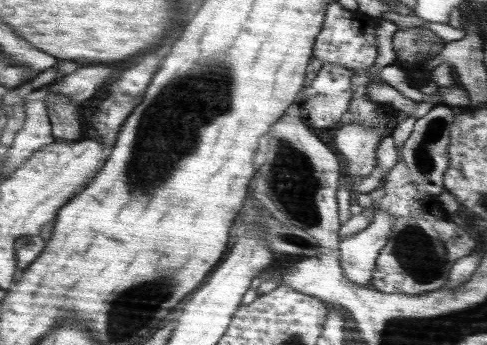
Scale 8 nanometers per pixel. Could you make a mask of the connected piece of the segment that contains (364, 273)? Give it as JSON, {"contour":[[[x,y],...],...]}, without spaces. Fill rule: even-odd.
{"contour":[[[374,210],[375,218],[365,229],[339,240],[343,274],[359,285],[370,285],[378,253],[385,247],[394,216]]]}

